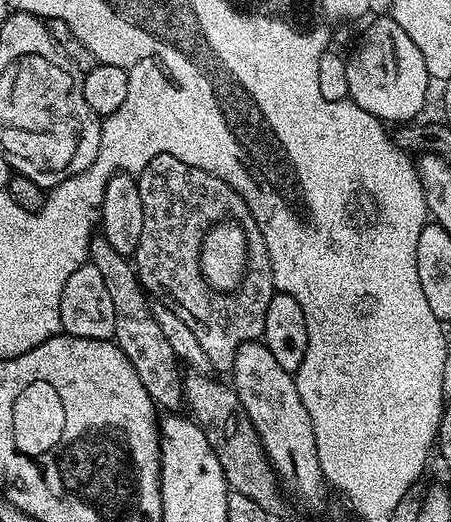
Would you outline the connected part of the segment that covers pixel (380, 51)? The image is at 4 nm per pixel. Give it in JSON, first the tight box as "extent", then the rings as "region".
{"extent":[346,17,429,124],"region":[[[375,17],[371,20],[355,52],[346,56],[349,77],[347,93],[351,102],[370,115],[376,115],[379,120],[388,124],[403,123],[413,118],[427,99],[429,76],[425,69],[425,57],[421,57],[421,49],[409,41],[409,33],[405,33],[395,19]]]}

